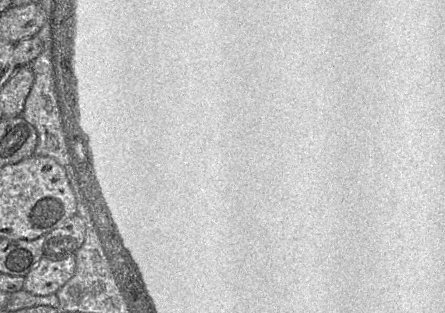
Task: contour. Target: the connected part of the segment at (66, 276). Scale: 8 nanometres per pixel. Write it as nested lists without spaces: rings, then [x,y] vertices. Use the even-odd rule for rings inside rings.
[[[74,253],[56,260],[43,256],[24,277],[23,290],[38,296],[55,294],[73,277],[75,269]]]

